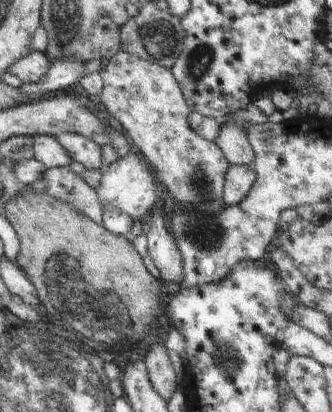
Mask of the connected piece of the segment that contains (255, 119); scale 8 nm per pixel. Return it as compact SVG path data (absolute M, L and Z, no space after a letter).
M248 103L244 109L234 109L224 116L218 127L214 145L222 151L229 165L248 167L253 163L254 154L246 139L246 125L258 125L268 122L266 116L255 105Z

